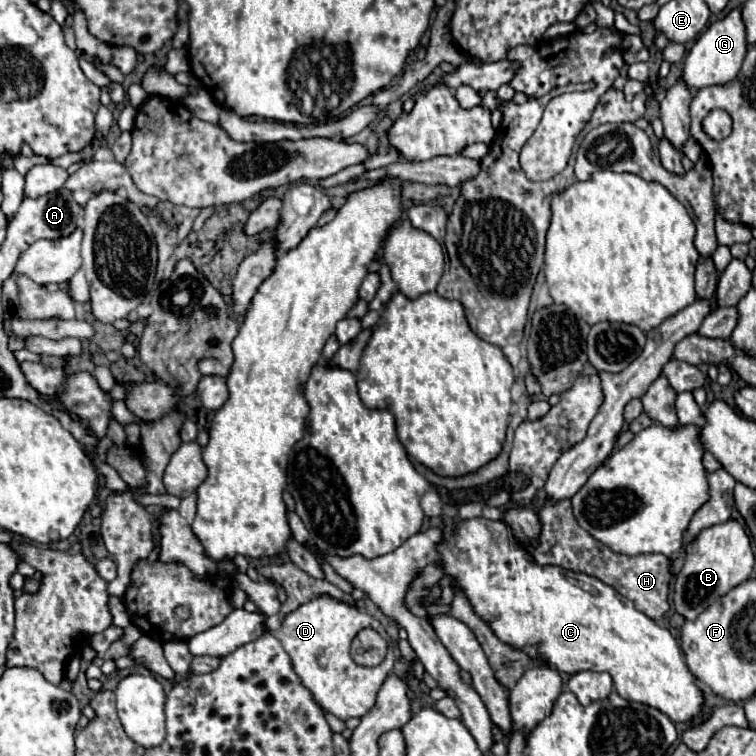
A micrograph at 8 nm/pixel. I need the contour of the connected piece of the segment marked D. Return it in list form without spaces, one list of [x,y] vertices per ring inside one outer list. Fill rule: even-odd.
[[[323,595],[323,597],[315,597],[311,599],[309,603],[303,603],[301,607],[297,607],[295,611],[291,611],[289,615],[285,615],[283,623],[281,623],[281,629],[275,631],[275,637],[281,639],[283,643],[283,649],[287,651],[287,655],[291,657],[291,663],[293,663],[293,671],[297,673],[297,677],[301,679],[303,687],[307,687],[313,695],[313,699],[323,707],[327,709],[329,713],[333,713],[335,717],[339,717],[341,721],[347,721],[349,717],[363,717],[375,703],[375,695],[377,691],[381,689],[383,681],[387,679],[387,675],[393,671],[393,663],[395,663],[395,655],[393,653],[387,653],[387,657],[377,665],[377,667],[363,667],[363,665],[357,665],[353,659],[351,659],[351,653],[349,653],[349,647],[351,647],[351,641],[353,637],[365,629],[365,627],[371,627],[373,623],[373,617],[361,609],[357,609],[355,605],[349,605],[349,603],[341,603],[341,601],[335,601],[333,597],[329,595]]]

